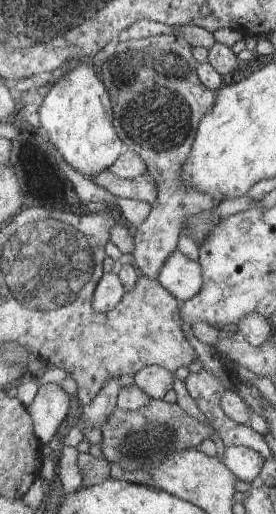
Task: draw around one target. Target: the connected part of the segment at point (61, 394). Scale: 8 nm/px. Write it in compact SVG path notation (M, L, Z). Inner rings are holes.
M60 383L41 384L37 398L28 406L34 421L36 435L43 444L48 444L61 428L71 408L71 396Z

